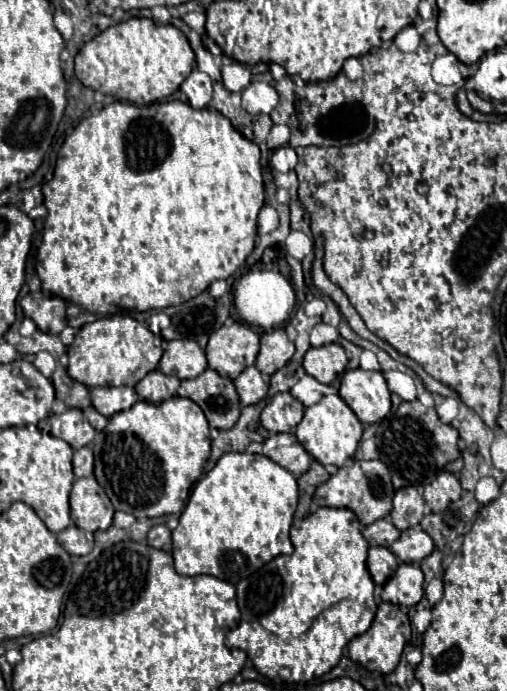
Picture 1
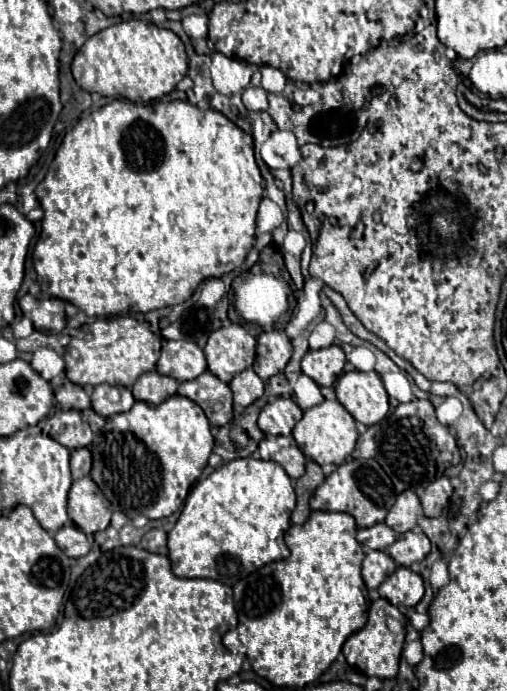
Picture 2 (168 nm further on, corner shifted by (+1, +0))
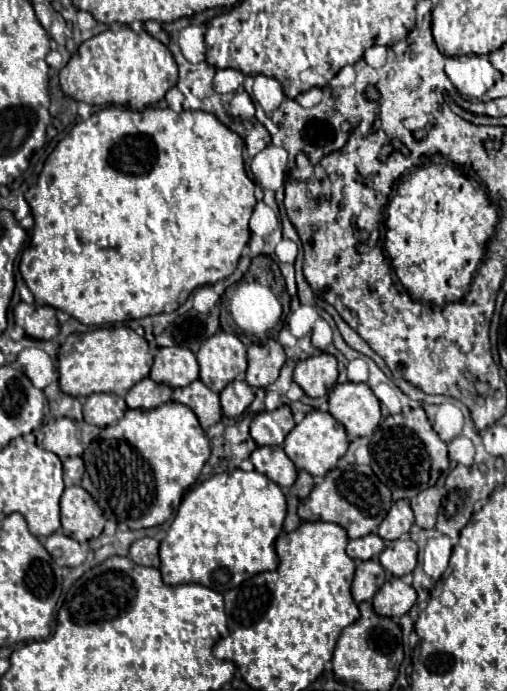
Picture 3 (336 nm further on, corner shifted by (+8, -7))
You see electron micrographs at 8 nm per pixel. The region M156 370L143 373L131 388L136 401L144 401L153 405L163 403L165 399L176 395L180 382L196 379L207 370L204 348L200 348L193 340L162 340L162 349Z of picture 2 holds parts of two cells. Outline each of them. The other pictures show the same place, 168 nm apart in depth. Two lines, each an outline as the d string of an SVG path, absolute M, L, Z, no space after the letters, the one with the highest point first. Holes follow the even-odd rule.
M163 339L160 353L156 371L178 382L196 379L207 370L204 348L200 348L193 340Z
M156 370L143 373L131 388L136 401L153 405L163 403L165 399L176 395L180 382L173 377L160 375Z

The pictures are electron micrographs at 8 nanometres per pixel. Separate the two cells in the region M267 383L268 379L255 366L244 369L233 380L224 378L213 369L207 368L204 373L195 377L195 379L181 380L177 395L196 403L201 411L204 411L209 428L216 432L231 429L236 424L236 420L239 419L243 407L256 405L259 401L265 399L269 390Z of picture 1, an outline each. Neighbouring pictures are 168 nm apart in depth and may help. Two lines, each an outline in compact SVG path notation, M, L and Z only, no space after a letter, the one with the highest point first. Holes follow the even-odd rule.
M250 366L233 379L241 407L256 405L267 397L268 379L255 366Z
M207 368L195 379L181 380L177 395L192 400L216 432L231 429L241 415L241 404L233 380Z

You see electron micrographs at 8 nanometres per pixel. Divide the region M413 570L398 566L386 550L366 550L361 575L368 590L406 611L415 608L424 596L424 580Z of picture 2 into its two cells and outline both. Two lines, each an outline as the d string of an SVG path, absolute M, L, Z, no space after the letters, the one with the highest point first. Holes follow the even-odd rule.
M366 550L361 575L368 590L376 592L388 575L397 569L397 563L386 550Z
M397 566L379 586L376 591L378 597L387 599L387 602L402 611L415 608L424 596L424 580L419 571L413 573L413 570L413 567Z

